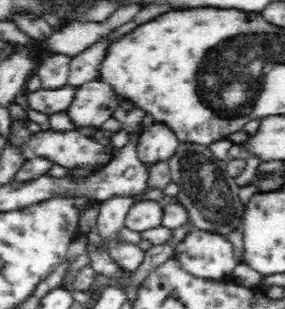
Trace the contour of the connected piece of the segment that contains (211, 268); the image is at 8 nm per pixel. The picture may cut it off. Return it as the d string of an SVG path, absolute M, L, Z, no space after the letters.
M194 228L179 241L171 255L181 271L220 282L235 266L233 244L224 235Z

